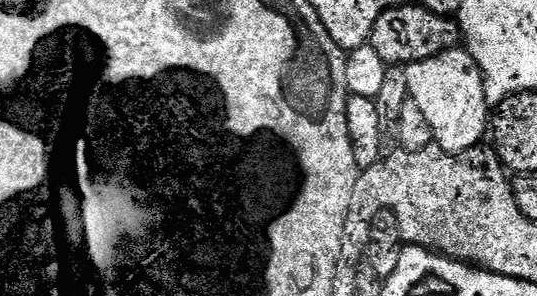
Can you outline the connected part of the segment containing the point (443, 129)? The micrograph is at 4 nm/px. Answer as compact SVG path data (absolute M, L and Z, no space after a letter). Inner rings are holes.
M456 46L446 48L441 54L437 54L428 60L422 60L416 64L406 65L407 81L409 82L409 98L417 102L421 114L429 121L429 126L435 135L434 143L446 152L464 152L476 147L482 136L489 132L489 105L485 94L485 82L483 71L479 69L479 63L471 57L466 47Z

